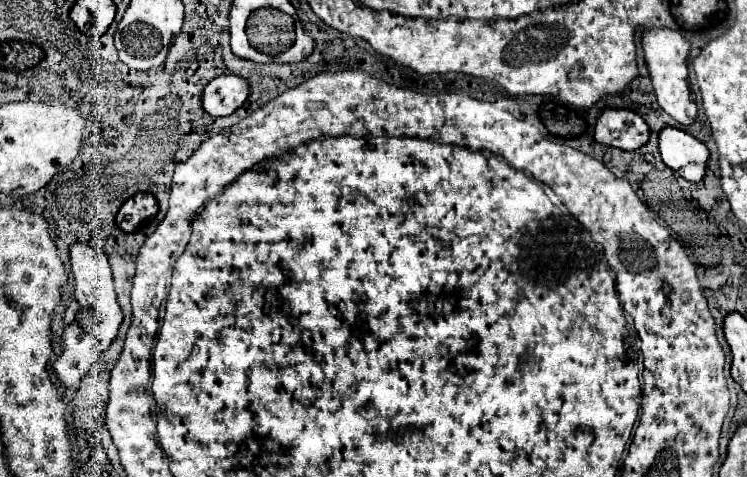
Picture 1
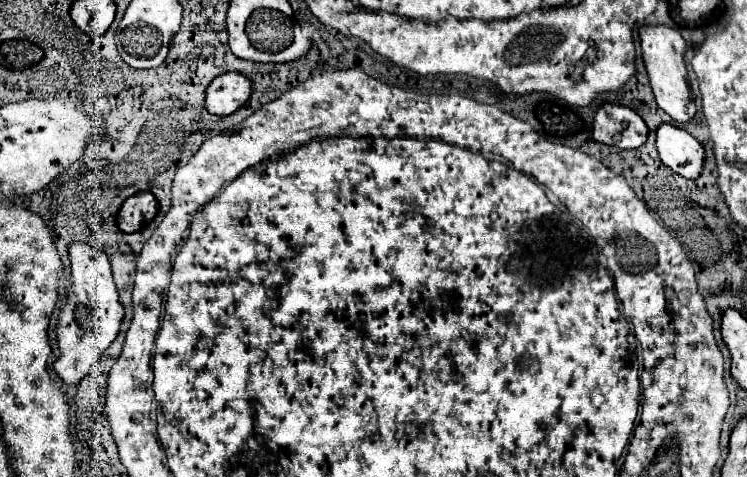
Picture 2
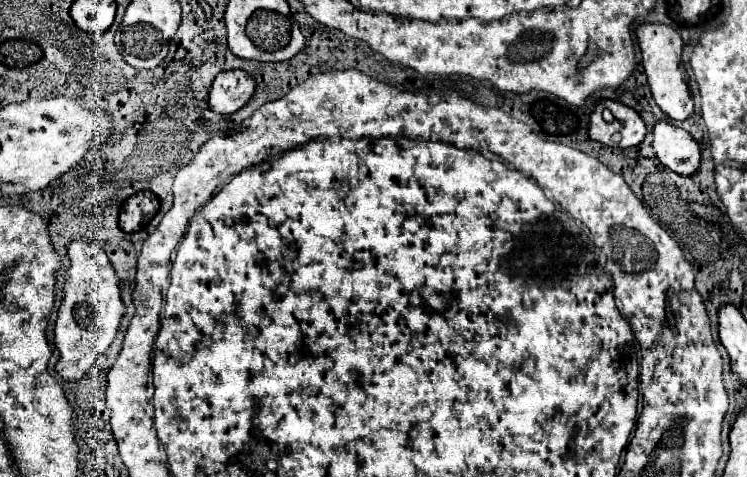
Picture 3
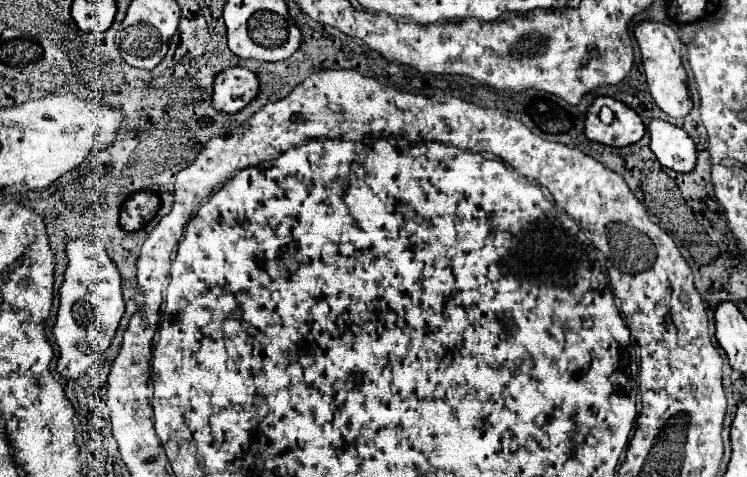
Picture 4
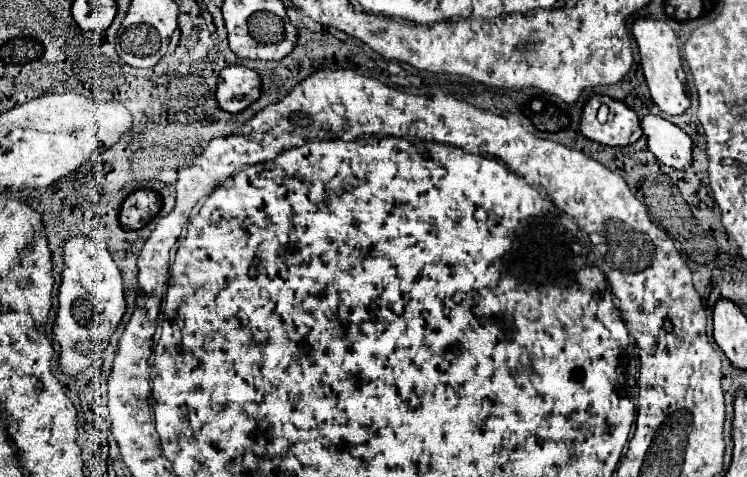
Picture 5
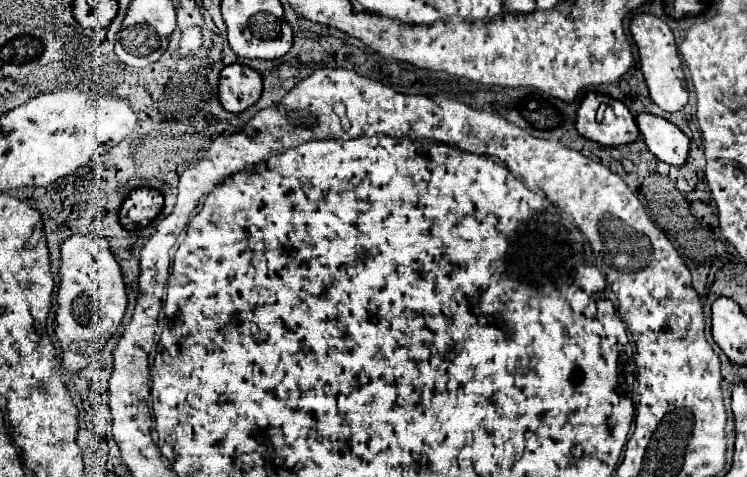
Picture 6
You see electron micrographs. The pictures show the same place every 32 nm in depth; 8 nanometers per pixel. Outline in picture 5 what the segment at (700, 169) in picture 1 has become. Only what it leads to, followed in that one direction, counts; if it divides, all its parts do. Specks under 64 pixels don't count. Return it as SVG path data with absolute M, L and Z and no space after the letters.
M648 114L640 118L640 126L644 136L648 138L650 152L666 166L672 168L688 168L692 162L692 140L686 132L682 132L672 122Z

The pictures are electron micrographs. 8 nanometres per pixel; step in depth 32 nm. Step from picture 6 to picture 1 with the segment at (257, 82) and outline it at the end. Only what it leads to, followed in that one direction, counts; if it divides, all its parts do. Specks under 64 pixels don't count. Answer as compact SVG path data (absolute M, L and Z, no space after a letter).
M224 74L208 82L202 96L202 106L212 116L230 116L248 98L248 82L240 76Z

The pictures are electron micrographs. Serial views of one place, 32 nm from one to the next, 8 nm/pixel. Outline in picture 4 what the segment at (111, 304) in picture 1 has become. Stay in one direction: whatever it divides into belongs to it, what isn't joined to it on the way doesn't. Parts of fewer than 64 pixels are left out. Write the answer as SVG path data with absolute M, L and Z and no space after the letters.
M76 238L66 244L68 268L60 286L60 308L54 326L54 338L60 348L58 372L64 378L78 378L102 354L124 316L122 278L116 264L110 260L102 242Z

